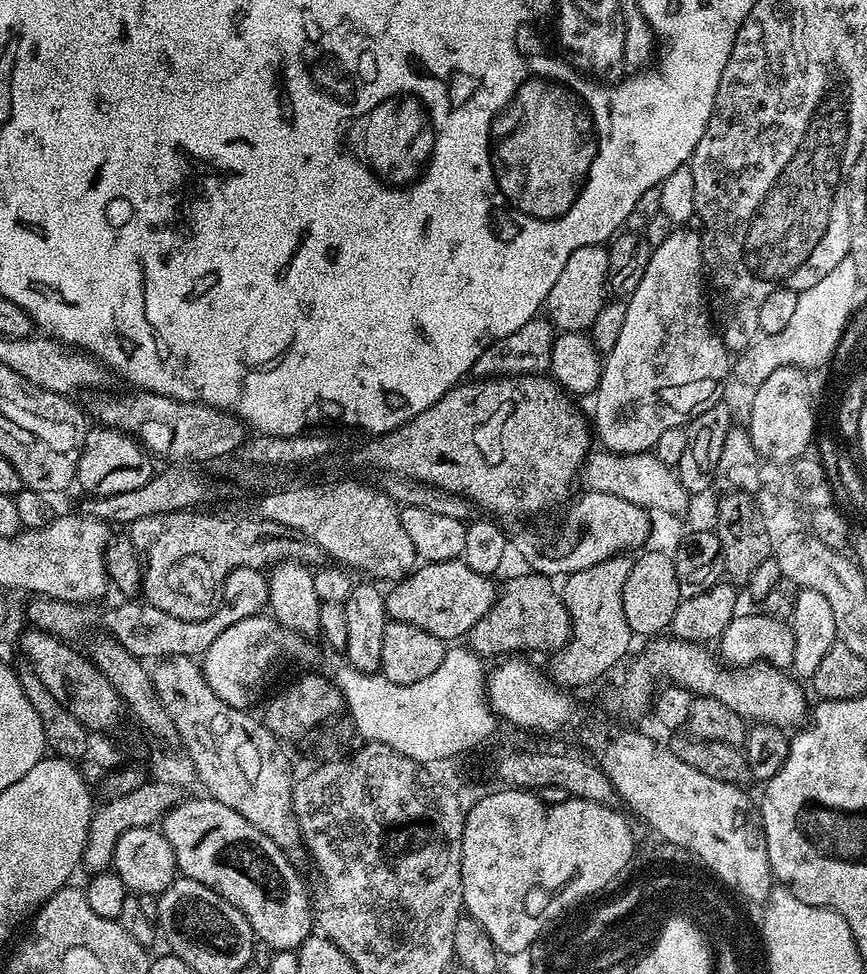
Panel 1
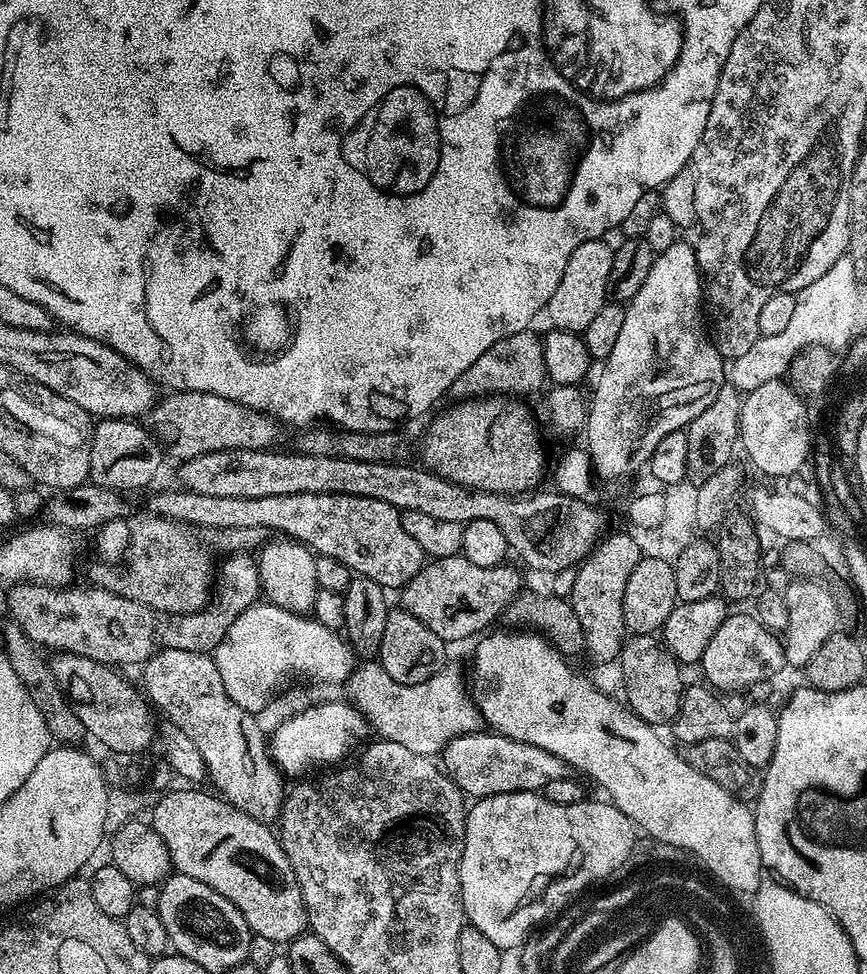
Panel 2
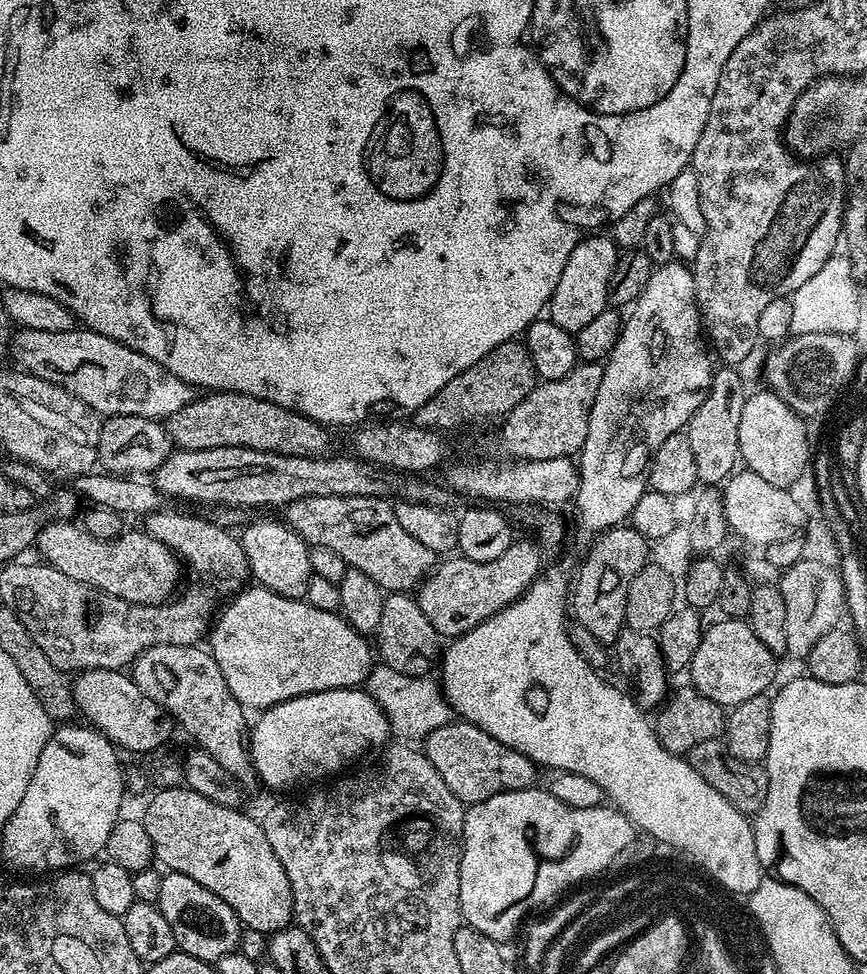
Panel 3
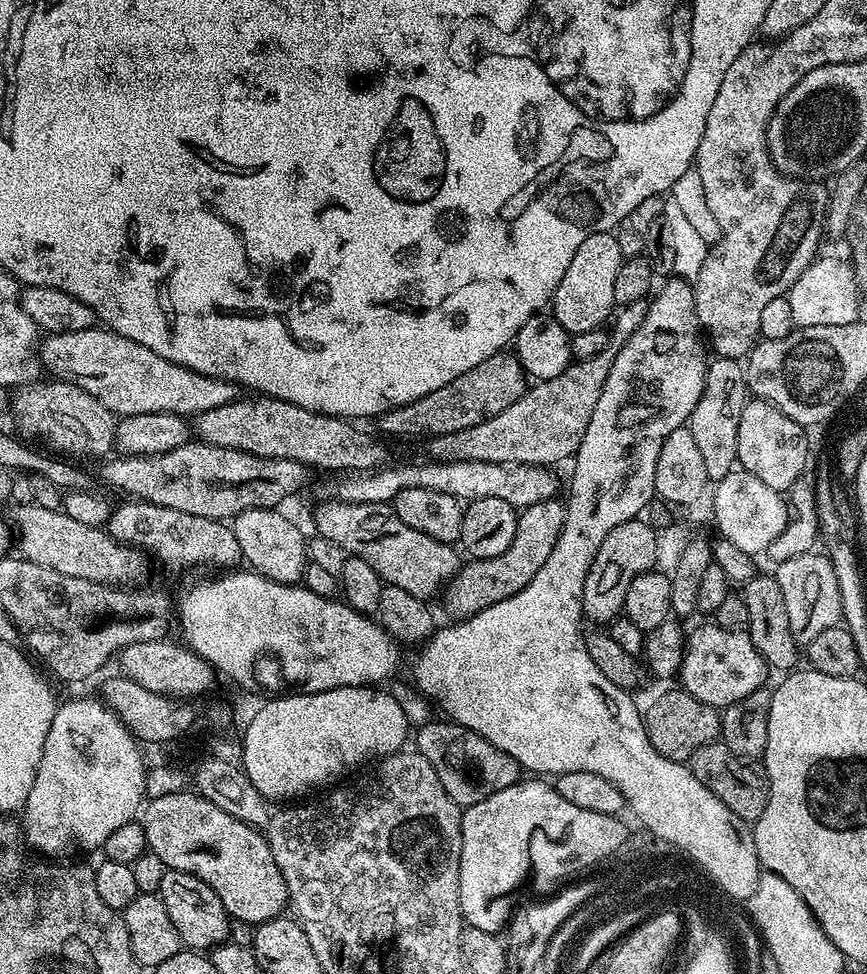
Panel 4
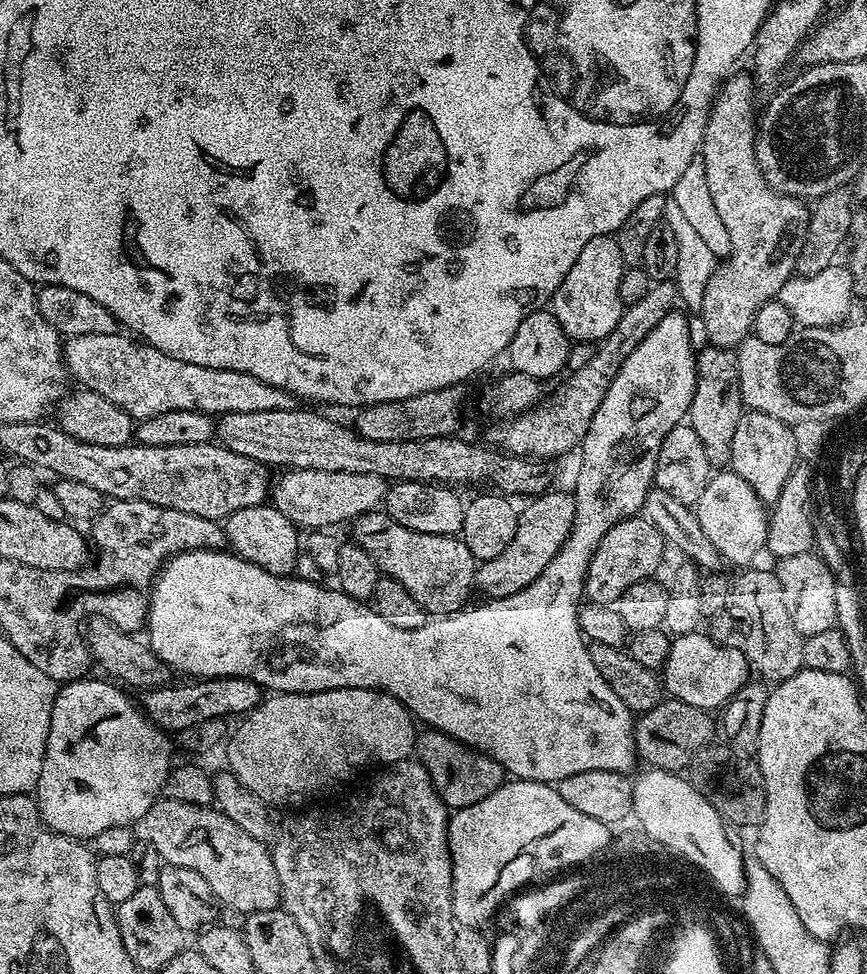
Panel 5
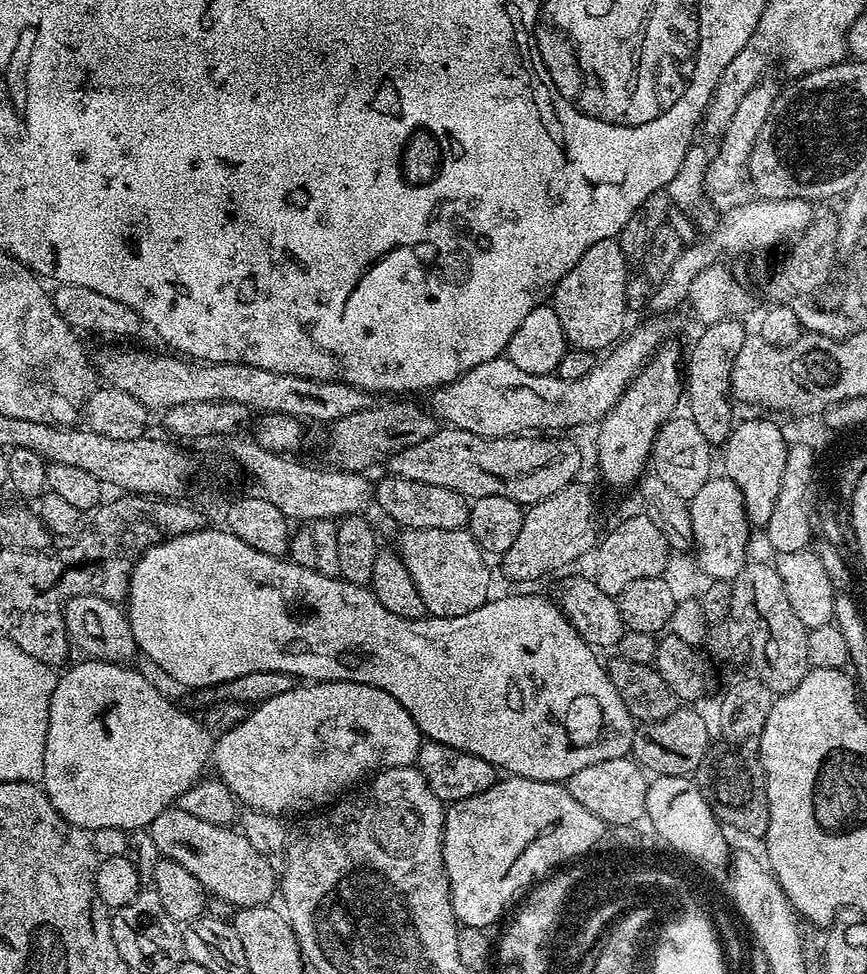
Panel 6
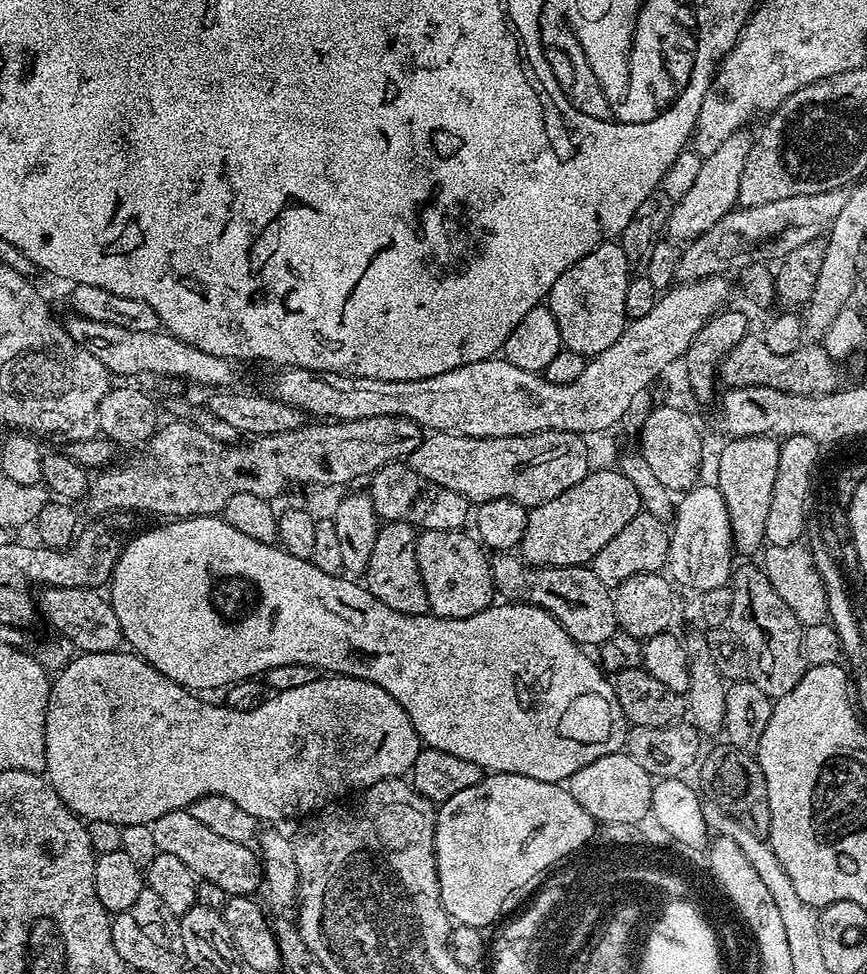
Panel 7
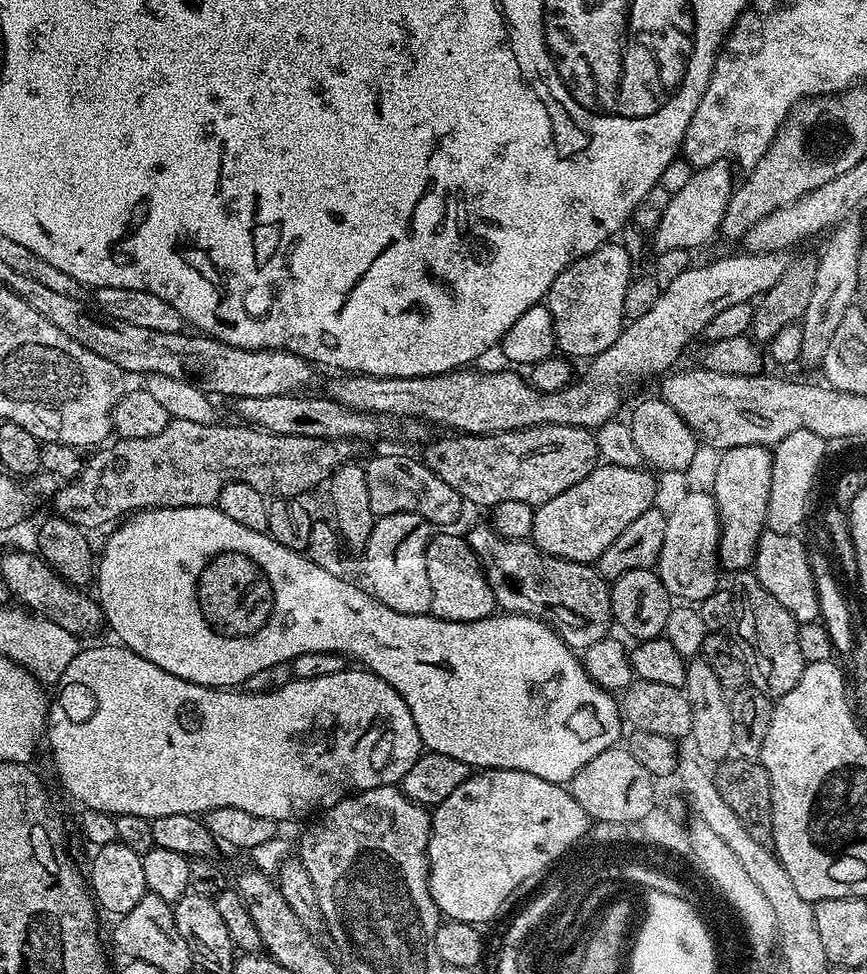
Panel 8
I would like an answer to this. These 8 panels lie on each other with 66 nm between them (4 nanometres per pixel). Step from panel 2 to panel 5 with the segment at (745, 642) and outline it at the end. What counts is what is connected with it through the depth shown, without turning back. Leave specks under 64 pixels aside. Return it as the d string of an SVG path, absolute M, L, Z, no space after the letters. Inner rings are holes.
M704 630L675 637L671 641L668 660L662 669L663 691L671 699L681 700L690 706L698 706L705 710L723 708L750 679L748 657L739 647L731 648L732 646L731 643L717 640Z

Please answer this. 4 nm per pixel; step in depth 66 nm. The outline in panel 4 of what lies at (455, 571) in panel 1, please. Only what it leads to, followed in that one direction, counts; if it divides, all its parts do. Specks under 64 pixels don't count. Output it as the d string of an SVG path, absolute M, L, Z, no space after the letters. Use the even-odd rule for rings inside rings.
M553 498L523 509L516 518L514 542L510 542L498 558L469 559L461 567L443 593L444 608L452 615L453 621L470 618L486 610L486 606L494 606L494 602L502 602L518 594L518 590L525 588L530 578L542 570L542 562L550 558L550 550L554 550L554 542L564 525L565 505L558 501Z

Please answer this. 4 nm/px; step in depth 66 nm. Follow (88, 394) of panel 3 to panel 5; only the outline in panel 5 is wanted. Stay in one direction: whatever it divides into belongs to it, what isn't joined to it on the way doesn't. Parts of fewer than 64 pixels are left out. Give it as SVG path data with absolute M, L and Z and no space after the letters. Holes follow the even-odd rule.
M119 331L71 337L64 344L64 363L75 383L76 380L80 383L77 385L102 394L102 398L110 398L110 402L129 412L136 422L170 410L194 410L219 418L226 412L290 410L298 404L297 397L278 386L270 386L270 382L262 382L262 378L254 378L254 374L194 366L194 362L170 358L170 354L162 354L162 350Z

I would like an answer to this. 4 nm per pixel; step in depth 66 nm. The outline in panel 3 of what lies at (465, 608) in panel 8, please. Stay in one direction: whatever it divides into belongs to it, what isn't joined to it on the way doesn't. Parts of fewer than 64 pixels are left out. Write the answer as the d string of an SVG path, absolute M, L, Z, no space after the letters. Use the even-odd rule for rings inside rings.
M311 496L287 505L286 523L293 528L310 546L321 544L326 550L334 550L348 563L349 568L357 568L383 589L385 593L411 593L432 571L437 563L437 553L426 550L398 523L396 509L387 499L378 496Z

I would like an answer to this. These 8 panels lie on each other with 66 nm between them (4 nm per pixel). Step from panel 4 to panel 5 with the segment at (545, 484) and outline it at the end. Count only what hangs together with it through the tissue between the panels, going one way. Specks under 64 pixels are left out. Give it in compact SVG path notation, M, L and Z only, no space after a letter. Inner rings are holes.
M305 468L287 469L277 481L273 481L270 498L273 507L286 514L293 524L308 530L324 530L338 522L351 521L364 512L375 511L382 503L388 490L389 481L378 474L359 474L354 471L306 470Z

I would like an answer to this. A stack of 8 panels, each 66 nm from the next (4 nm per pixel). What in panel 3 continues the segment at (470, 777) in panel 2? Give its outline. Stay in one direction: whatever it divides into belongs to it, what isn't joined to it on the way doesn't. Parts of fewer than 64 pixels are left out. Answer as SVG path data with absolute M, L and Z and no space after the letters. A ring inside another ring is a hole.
M467 722L440 726L424 737L422 751L434 770L442 774L442 782L450 786L450 794L465 806L486 802L486 798L494 798L494 794L530 788L537 783L538 765L533 760L498 742L498 738L490 738L486 730Z

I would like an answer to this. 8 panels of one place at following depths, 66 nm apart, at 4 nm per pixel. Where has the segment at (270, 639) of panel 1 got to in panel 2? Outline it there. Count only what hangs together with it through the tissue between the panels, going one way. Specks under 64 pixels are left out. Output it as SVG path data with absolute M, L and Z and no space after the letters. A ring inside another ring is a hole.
M267 602L254 603L250 610L234 618L234 626L226 630L222 642L214 650L214 659L218 674L222 674L222 686L226 686L226 694L230 694L232 701L242 706L242 710L253 714L260 714L275 698L276 691L283 684L290 683L295 676L300 680L309 680L312 684L343 685L358 663L356 652L337 629L322 626L322 622L318 622L311 615L282 610Z

